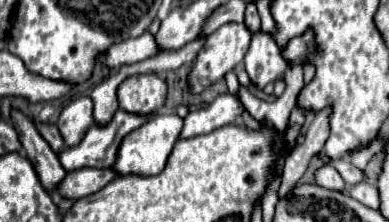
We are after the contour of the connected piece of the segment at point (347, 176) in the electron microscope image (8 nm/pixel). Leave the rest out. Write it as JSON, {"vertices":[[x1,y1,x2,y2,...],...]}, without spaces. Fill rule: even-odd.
{"vertices":[[320,153,319,157,337,169,347,186,353,186,352,184,363,181,363,172,348,159,331,160,323,153]]}

